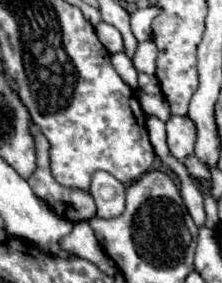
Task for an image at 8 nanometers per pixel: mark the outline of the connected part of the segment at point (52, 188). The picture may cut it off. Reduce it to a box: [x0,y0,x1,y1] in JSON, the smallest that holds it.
[27,121,95,223]

